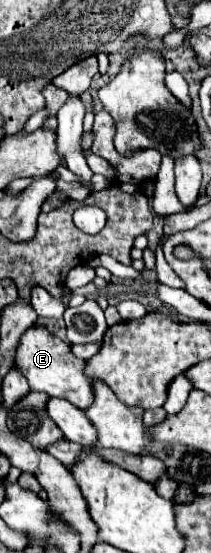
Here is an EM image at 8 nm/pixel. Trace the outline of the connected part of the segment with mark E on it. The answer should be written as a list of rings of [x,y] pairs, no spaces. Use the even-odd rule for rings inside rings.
[[[32,326],[30,330],[26,330],[16,350],[16,368],[26,376],[32,390],[46,392],[56,398],[64,398],[80,410],[86,410],[94,402],[92,380],[84,374],[84,364],[86,360],[76,358],[72,354],[70,344],[62,342],[60,338],[52,336],[46,328],[40,326]]]

